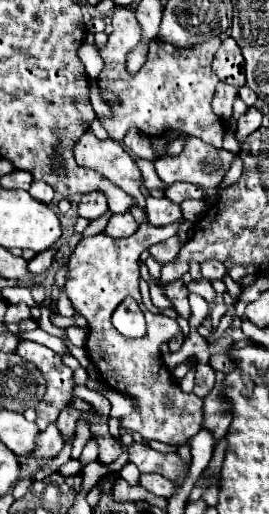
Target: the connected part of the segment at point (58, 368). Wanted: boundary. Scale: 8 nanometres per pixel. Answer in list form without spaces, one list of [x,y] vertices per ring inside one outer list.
[[[22,340],[16,352],[22,358],[34,362],[46,378],[48,390],[36,408],[35,421],[40,431],[44,431],[51,422],[57,420],[60,410],[74,398],[74,370],[62,362],[60,354],[32,340]]]

